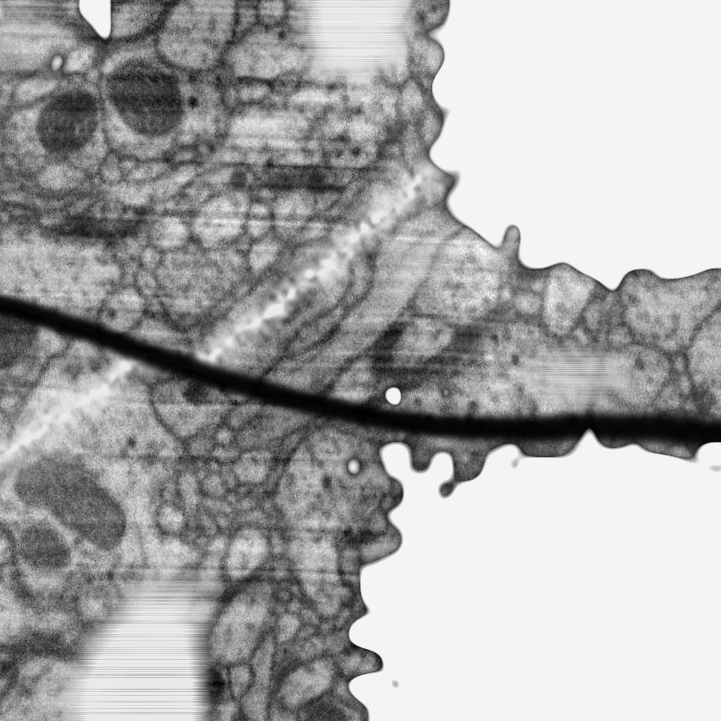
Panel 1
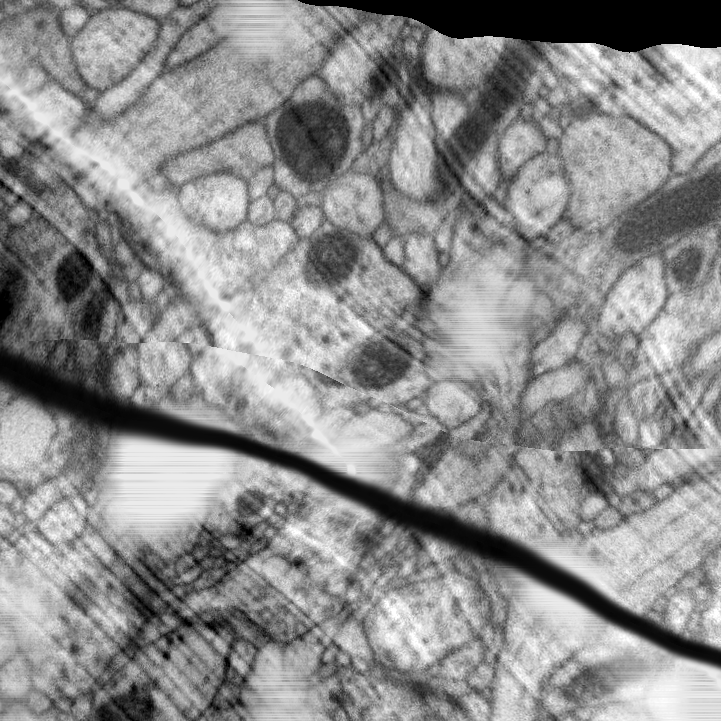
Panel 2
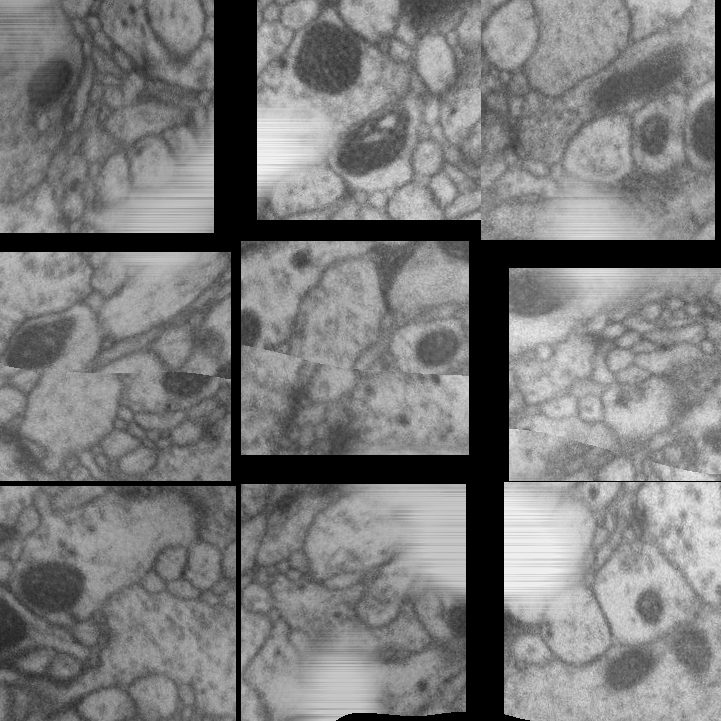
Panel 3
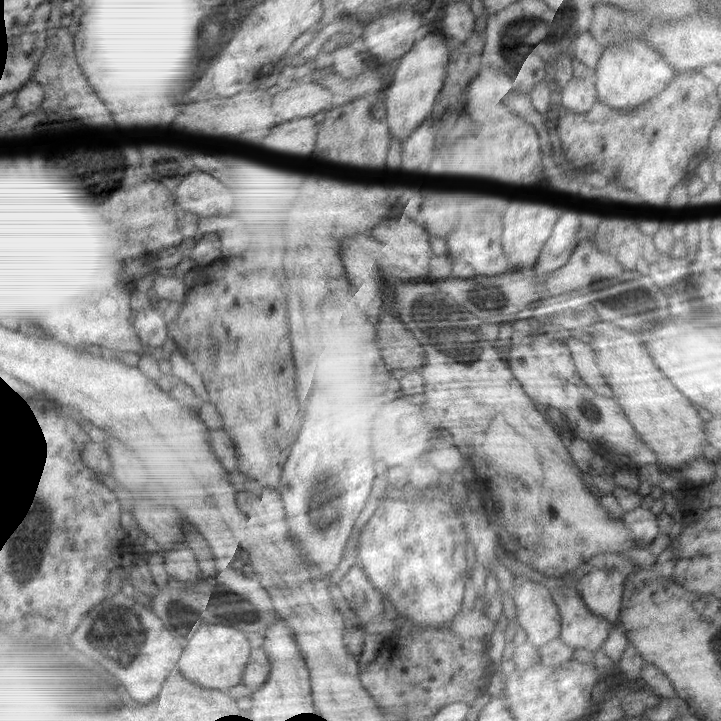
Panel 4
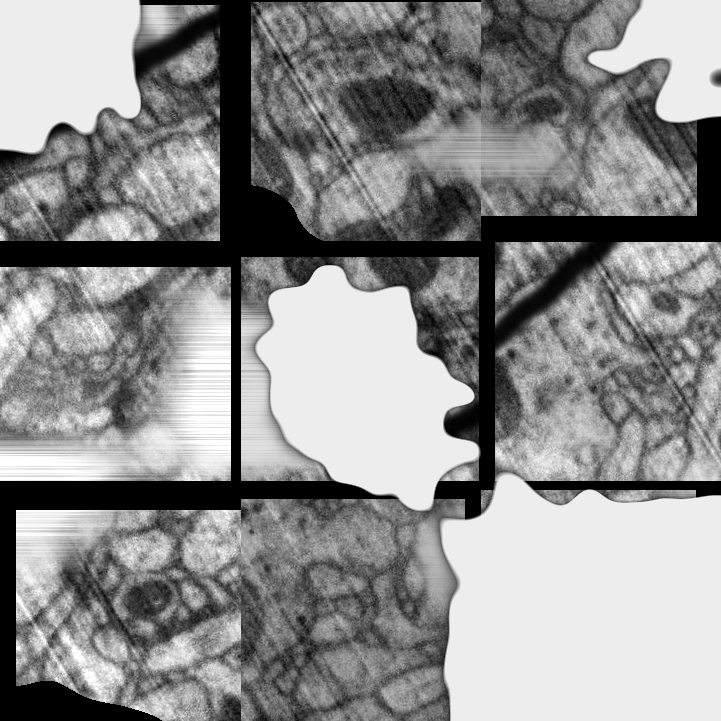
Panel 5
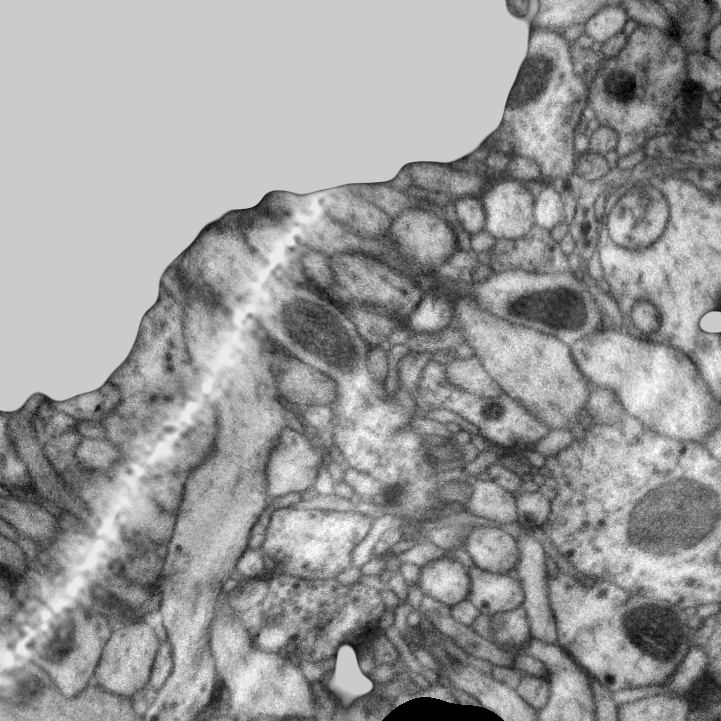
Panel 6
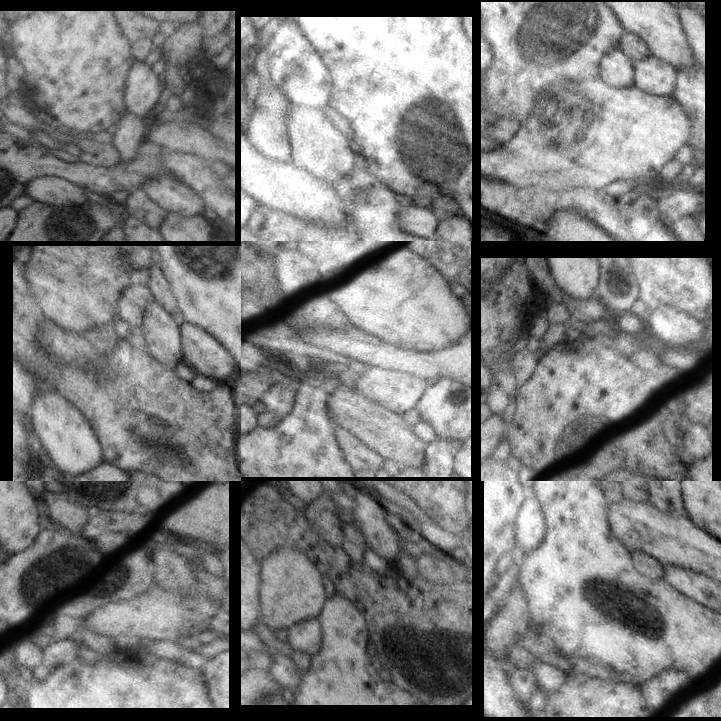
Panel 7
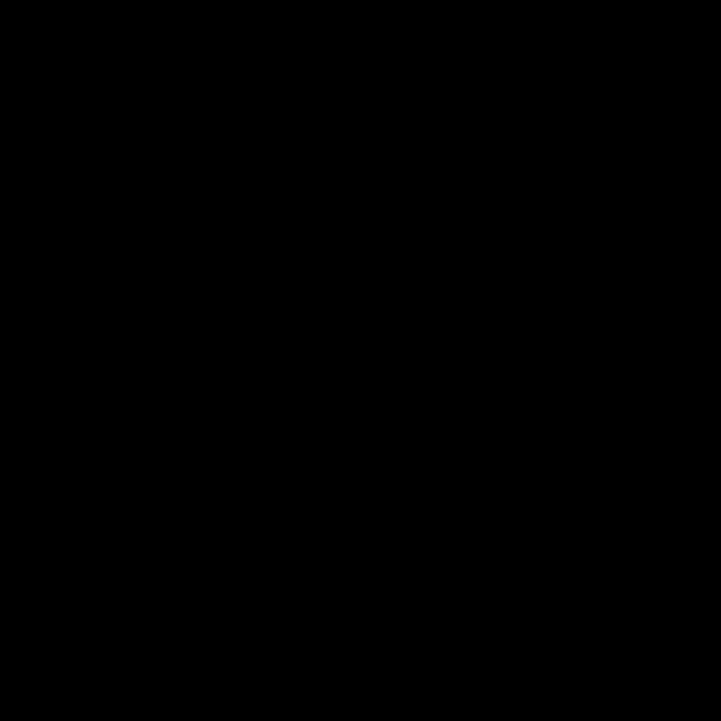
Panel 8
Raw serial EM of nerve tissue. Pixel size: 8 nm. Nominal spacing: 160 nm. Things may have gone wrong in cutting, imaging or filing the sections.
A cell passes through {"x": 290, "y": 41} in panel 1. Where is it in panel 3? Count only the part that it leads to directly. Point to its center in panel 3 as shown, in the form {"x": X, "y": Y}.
{"x": 371, "y": 10}

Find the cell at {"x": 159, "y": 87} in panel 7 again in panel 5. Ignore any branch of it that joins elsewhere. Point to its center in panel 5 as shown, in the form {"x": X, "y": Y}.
{"x": 660, "y": 468}

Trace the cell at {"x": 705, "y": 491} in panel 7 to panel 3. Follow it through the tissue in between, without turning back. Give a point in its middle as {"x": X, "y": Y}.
{"x": 176, "y": 15}

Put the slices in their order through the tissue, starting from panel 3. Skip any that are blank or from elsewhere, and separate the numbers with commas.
3, 2, 4, 6, 5, 1, 7

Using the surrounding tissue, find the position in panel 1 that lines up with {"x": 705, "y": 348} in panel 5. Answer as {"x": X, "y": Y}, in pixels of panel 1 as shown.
{"x": 256, "y": 445}

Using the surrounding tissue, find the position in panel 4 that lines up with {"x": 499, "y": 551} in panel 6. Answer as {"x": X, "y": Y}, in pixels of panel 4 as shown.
{"x": 601, "y": 582}

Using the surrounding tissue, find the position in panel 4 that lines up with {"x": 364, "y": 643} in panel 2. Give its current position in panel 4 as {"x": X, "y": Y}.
{"x": 471, "y": 596}

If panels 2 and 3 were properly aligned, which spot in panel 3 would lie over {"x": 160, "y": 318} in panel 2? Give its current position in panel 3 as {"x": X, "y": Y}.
{"x": 135, "y": 121}

